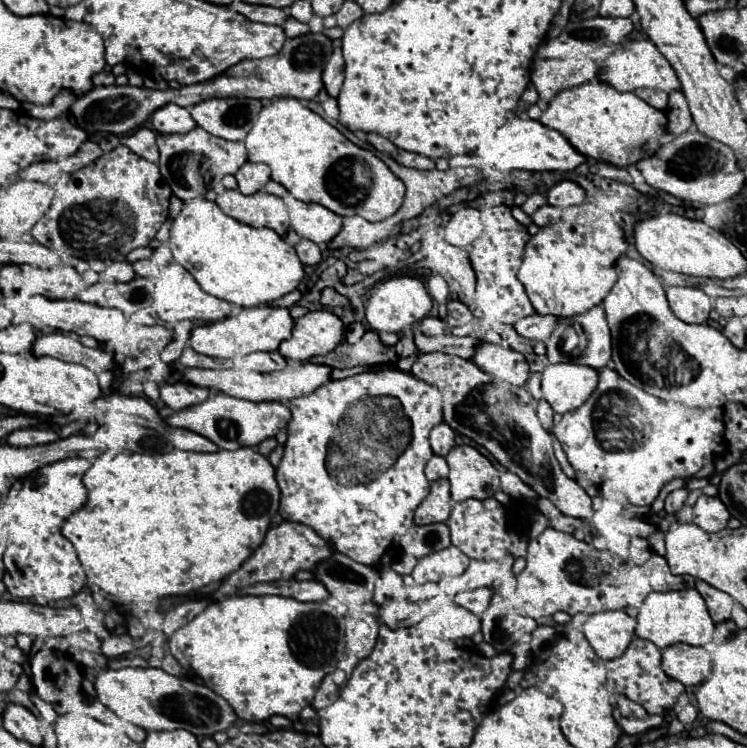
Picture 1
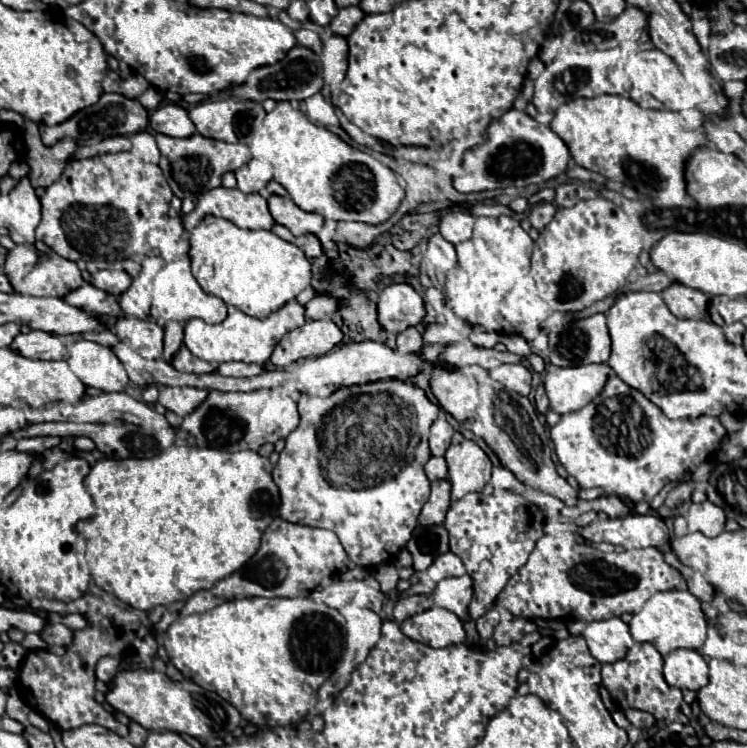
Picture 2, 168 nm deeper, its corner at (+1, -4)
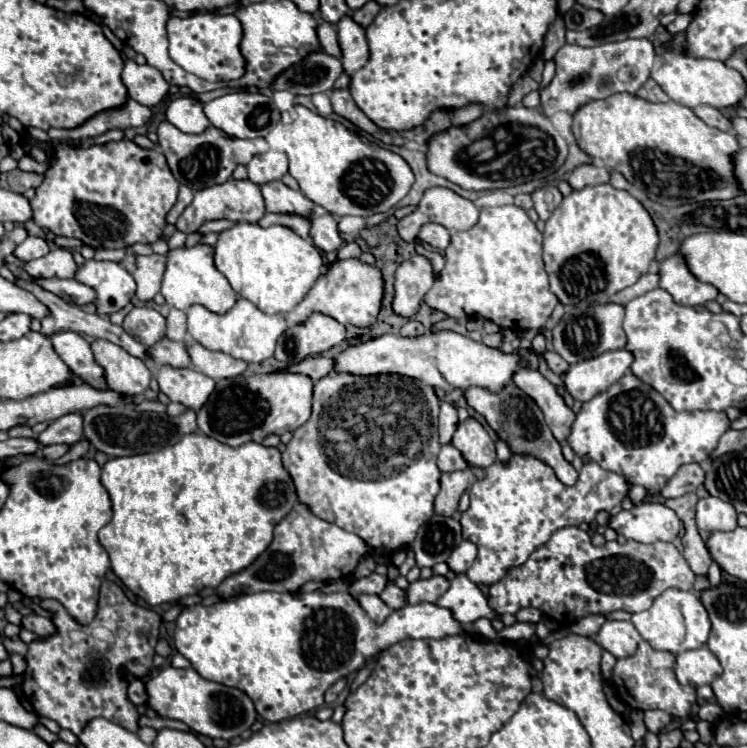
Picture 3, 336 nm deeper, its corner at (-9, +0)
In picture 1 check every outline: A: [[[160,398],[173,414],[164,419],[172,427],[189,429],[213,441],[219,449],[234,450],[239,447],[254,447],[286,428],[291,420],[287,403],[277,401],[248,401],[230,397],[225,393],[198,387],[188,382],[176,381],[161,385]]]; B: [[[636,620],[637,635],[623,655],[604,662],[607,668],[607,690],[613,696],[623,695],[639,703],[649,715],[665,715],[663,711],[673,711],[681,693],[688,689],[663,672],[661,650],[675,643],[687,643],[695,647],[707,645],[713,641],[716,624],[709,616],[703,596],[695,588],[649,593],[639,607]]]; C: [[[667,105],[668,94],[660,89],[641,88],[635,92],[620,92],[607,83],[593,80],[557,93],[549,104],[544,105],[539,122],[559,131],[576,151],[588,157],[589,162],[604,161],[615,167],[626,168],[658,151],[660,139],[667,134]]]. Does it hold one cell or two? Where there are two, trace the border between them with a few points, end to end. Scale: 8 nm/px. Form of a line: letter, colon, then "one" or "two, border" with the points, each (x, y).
A: two, border (210, 390), (209, 394), (202, 401), (174, 412)
B: two, border (636, 636), (653, 642), (661, 649)
C: two, border (633, 92), (652, 106), (664, 110)

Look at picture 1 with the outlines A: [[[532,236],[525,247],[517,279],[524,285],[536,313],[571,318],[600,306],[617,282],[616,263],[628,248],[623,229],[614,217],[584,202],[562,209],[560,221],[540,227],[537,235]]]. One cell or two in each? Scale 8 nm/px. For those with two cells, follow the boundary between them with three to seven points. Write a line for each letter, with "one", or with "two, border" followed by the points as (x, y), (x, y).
A: one

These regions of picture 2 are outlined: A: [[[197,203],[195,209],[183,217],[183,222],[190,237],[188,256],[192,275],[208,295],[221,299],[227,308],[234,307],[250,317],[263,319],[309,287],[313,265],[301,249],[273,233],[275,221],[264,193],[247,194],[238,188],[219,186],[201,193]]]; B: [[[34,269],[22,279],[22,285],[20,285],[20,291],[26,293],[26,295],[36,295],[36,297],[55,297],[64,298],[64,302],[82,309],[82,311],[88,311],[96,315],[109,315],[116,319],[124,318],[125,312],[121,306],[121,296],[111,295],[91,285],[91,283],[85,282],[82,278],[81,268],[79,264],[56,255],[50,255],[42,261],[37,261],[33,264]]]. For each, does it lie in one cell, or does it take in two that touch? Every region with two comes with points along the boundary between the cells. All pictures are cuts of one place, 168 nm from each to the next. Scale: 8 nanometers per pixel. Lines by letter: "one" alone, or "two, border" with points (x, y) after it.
A: two, border (187, 228), (196, 224), (204, 216), (210, 215), (226, 218), (241, 228), (271, 230)
B: two, border (84, 281), (80, 286), (69, 291), (64, 297)

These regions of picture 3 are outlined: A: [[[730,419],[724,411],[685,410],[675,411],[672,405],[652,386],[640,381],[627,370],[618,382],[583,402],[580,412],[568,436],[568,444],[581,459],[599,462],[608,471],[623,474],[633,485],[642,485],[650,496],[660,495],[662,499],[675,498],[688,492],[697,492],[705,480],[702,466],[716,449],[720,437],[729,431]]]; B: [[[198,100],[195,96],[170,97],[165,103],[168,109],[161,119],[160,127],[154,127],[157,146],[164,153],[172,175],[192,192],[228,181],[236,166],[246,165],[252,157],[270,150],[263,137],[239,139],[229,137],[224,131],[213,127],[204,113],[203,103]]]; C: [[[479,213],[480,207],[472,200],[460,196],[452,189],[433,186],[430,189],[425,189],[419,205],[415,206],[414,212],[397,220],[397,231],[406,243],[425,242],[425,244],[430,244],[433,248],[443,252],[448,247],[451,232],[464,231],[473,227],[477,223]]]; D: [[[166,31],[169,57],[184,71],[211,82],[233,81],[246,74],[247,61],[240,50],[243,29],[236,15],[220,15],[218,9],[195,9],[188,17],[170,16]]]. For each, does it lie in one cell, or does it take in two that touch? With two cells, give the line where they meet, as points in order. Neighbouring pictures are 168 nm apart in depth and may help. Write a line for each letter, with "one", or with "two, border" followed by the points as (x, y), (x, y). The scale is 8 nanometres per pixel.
A: two, border (702, 465), (698, 462), (682, 464), (661, 488), (660, 494)
B: two, border (162, 118), (169, 120), (177, 128), (188, 133), (200, 132), (210, 125)
C: two, border (450, 232), (441, 224), (429, 221), (425, 222), (417, 230), (416, 240)
D: one

